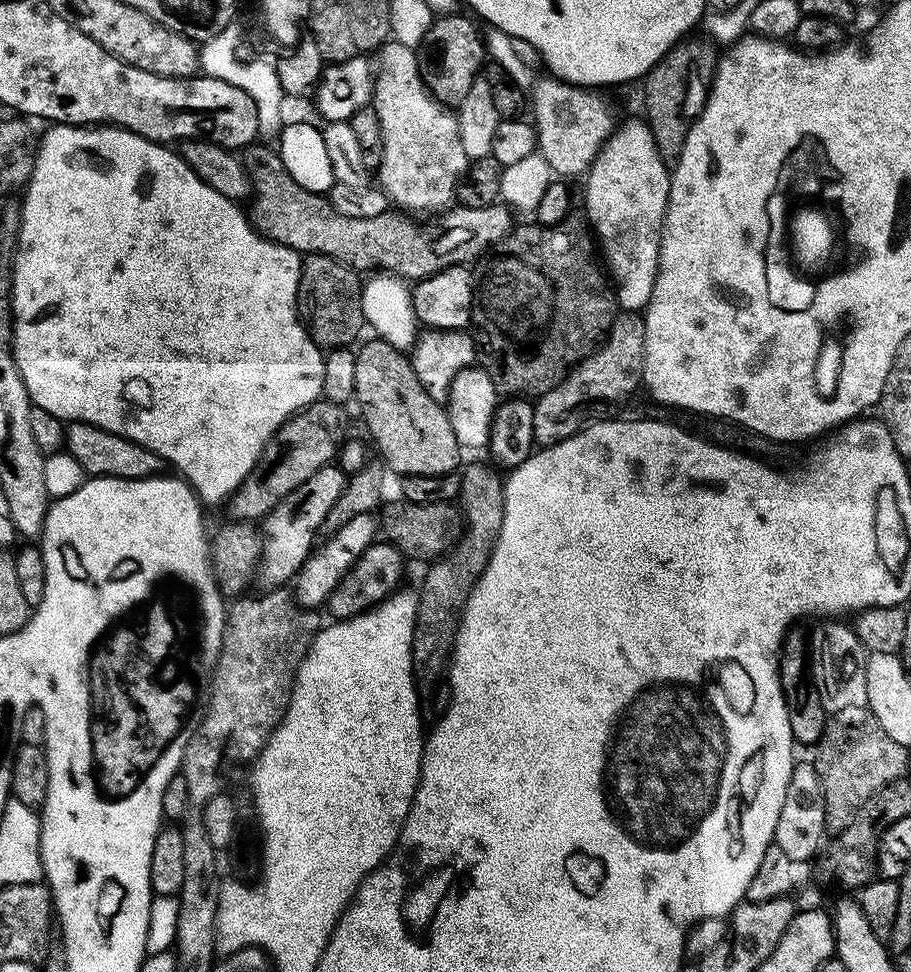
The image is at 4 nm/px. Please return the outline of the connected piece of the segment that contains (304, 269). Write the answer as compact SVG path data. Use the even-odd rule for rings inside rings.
M317 252L305 255L300 261L300 280L296 291L296 315L308 331L308 337L321 350L346 348L355 345L360 331L365 331L366 321L360 294L361 277L341 260Z

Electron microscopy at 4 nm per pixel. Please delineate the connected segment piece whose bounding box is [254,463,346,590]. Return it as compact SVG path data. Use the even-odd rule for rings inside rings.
M335 463L327 464L318 470L318 474L306 478L298 490L286 494L286 498L282 498L282 502L278 502L278 506L274 506L274 510L270 510L270 514L264 517L259 525L262 547L254 577L255 583L261 584L261 589L284 588L287 580L289 583L300 571L317 543L316 531L319 533L323 529L326 514L330 514L330 506L334 506L338 494L342 494L345 479L346 474L339 466Z

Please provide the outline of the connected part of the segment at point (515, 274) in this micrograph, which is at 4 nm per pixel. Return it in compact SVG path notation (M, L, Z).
M569 215L568 219L554 226L546 226L545 224L535 222L524 222L521 228L520 225L513 227L512 231L508 233L508 236L502 238L496 244L496 247L487 253L486 259L483 261L483 264L485 263L484 269L478 272L478 287L474 301L474 324L475 327L478 326L484 331L484 340L488 343L488 353L485 356L483 353L482 356L482 367L488 373L488 377L494 382L497 393L501 397L539 398L542 394L546 394L546 390L554 390L554 386L558 386L558 382L565 380L569 372L581 360L585 360L587 356L592 355L604 343L605 338L608 336L608 331L612 329L612 323L618 311L616 298L613 289L610 287L609 277L606 275L605 269L598 259L598 248L594 243L593 233L590 231L585 217L583 215L580 215L581 217L576 215Z

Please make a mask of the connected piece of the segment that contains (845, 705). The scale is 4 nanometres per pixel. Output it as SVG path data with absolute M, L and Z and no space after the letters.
M820 622L810 636L810 667L816 679L818 694L822 698L825 712L835 714L851 708L863 708L866 698L866 666L869 651L856 637L855 627L848 628L844 622Z

